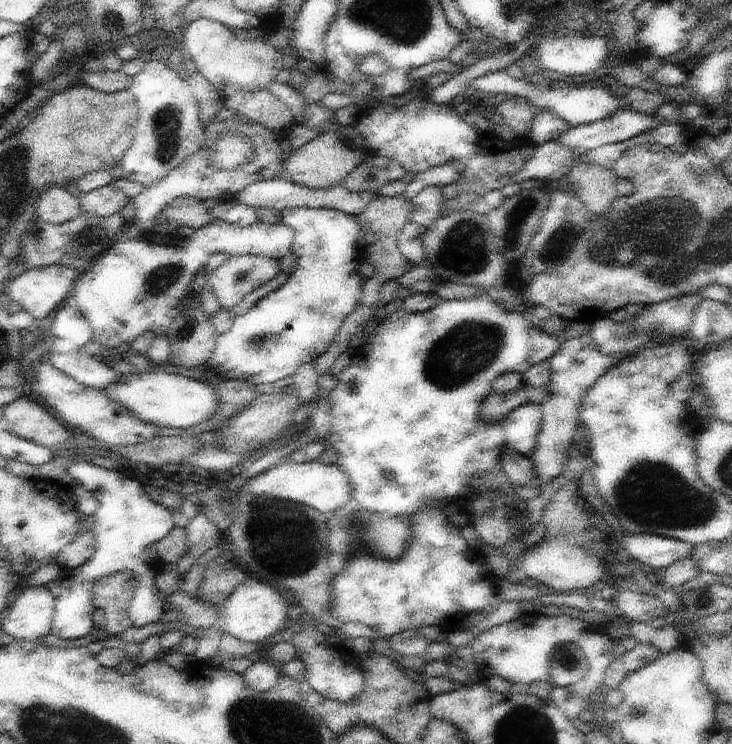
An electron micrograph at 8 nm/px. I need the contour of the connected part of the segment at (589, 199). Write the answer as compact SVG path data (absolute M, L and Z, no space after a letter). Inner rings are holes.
M588 160L574 162L566 178L574 185L573 192L593 216L602 216L618 198L618 171L598 166Z

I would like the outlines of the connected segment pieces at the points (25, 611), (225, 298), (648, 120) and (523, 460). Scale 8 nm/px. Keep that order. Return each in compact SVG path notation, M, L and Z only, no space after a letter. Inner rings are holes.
M46 585L26 586L9 604L2 630L22 640L41 640L52 633L55 598Z
M234 256L210 274L208 286L225 312L244 300L246 295L276 278L280 271L279 260L270 256Z
M631 107L620 108L604 120L572 127L557 140L575 153L590 152L602 145L624 142L646 134L660 126L661 118L657 115L645 115Z
M504 446L502 454L500 454L500 464L501 470L510 479L514 488L536 487L534 464L532 464L529 457L508 448L508 446Z

